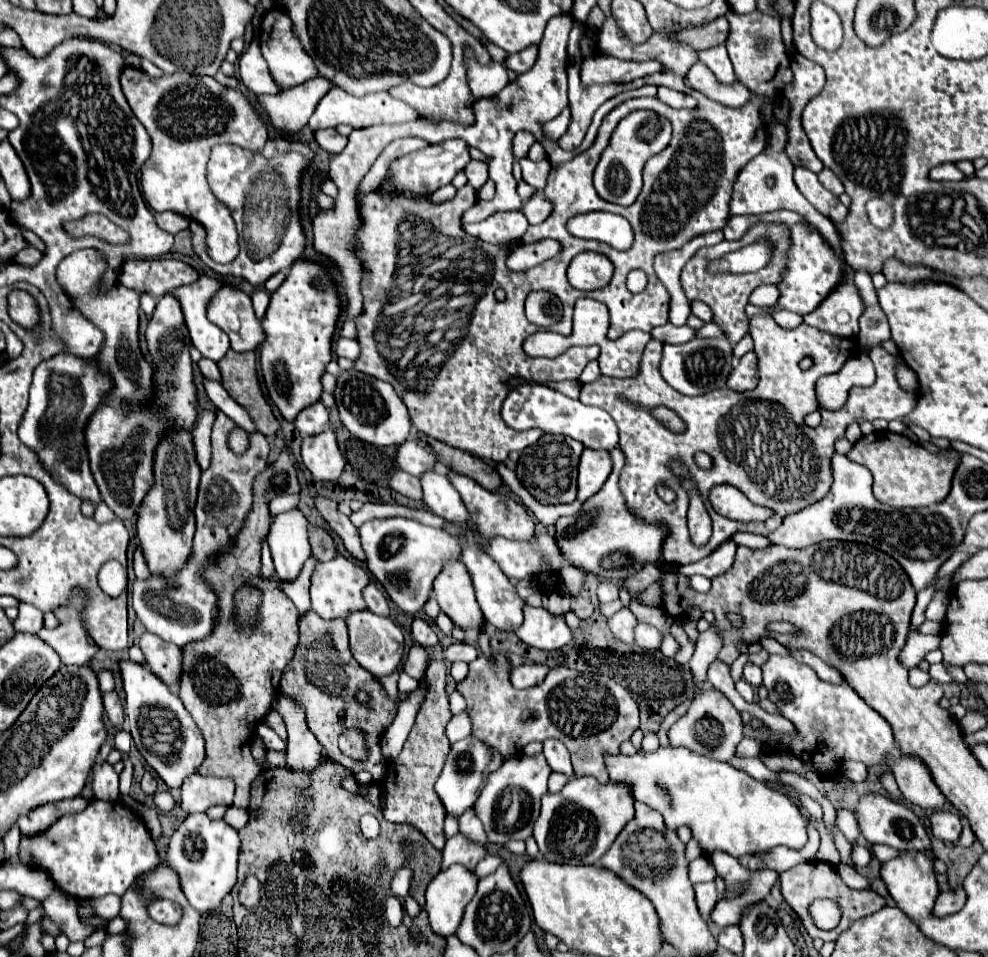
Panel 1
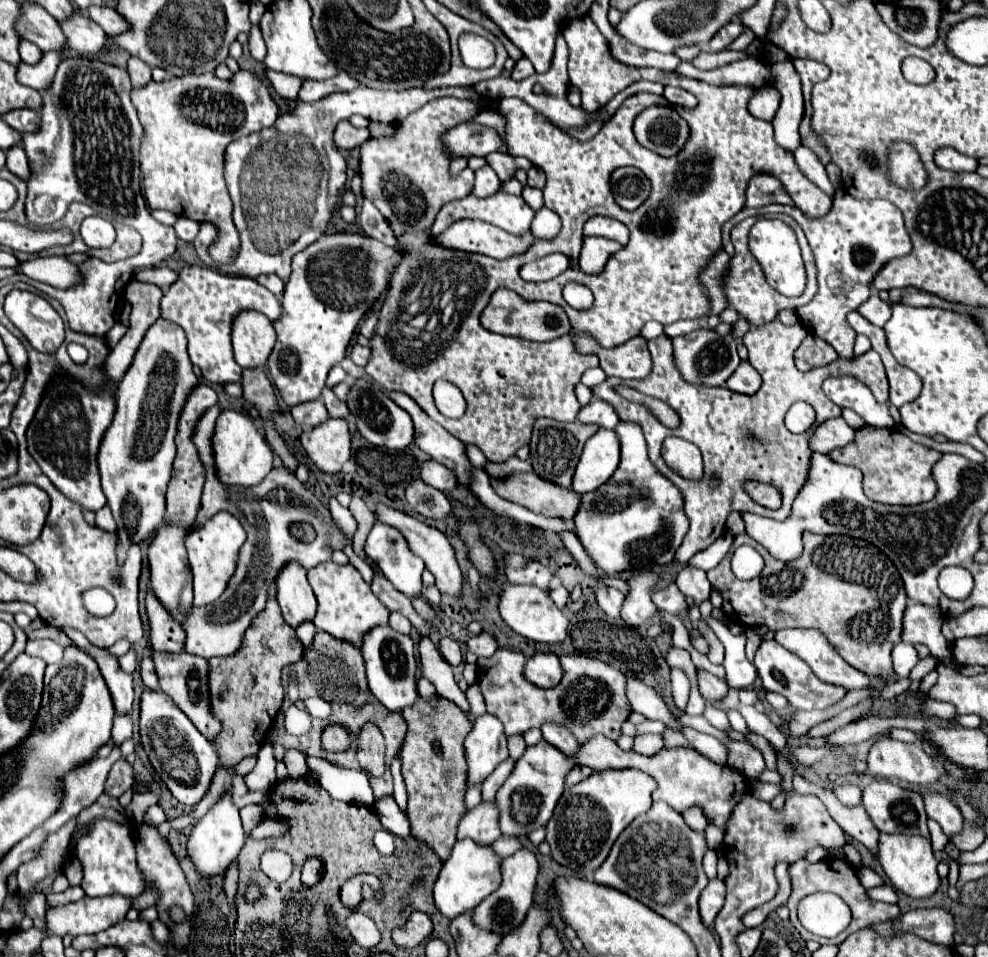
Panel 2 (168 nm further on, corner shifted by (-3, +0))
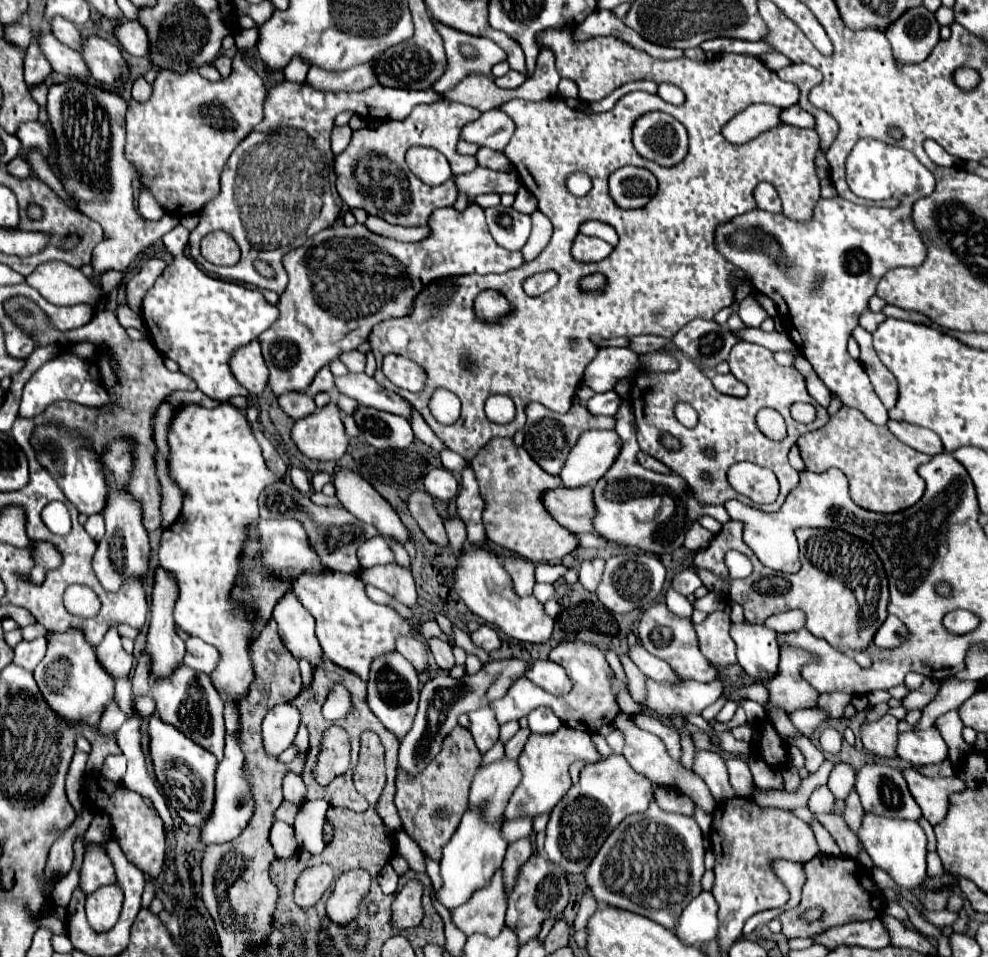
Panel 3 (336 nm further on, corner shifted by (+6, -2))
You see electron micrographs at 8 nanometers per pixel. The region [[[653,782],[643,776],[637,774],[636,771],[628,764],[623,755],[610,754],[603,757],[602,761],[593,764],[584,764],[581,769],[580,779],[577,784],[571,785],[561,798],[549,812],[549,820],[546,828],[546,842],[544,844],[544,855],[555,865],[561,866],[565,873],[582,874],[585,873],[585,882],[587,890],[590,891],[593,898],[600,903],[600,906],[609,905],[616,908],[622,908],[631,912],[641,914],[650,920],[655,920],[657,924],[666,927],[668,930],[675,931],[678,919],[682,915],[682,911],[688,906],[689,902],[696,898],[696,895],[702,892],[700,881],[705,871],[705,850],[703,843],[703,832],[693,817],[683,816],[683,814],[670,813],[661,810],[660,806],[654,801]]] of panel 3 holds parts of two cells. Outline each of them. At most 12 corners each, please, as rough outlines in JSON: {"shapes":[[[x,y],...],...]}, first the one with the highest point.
{"shapes":[[[623,755],[584,764],[549,812],[544,855],[589,869],[654,797]],[[652,799],[585,871],[600,906],[675,931],[703,832]]]}

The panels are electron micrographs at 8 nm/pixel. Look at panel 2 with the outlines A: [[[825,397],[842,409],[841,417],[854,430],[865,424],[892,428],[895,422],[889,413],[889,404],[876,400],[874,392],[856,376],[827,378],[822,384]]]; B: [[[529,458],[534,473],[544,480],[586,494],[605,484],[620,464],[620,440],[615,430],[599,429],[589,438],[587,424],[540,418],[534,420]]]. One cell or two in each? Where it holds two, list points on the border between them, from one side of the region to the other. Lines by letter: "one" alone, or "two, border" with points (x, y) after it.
A: two, border (842, 408), (849, 407), (867, 422)
B: two, border (589, 438), (580, 451), (572, 473), (571, 486)

